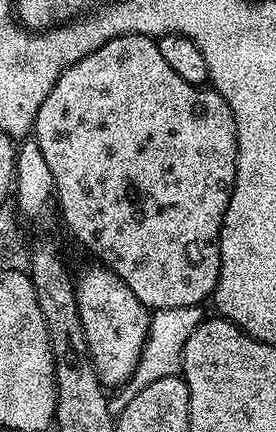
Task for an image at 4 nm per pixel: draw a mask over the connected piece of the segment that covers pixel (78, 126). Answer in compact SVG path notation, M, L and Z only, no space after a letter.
M121 35L112 41L108 41L104 45L100 45L100 49L96 49L96 53L92 53L88 57L84 57L80 61L76 61L76 65L72 65L60 77L60 81L56 81L56 85L52 85L52 93L48 93L48 97L44 97L44 105L40 105L40 109L36 113L36 121L34 122L34 130L32 132L33 139L40 145L40 153L44 153L44 161L48 161L48 169L52 169L52 181L54 182L54 192L56 196L56 207L62 210L62 219L66 222L66 227L95 255L95 260L100 261L101 266L106 267L112 273L116 273L116 277L120 277L120 281L124 281L124 285L128 285L128 289L132 289L132 293L136 293L136 297L148 309L162 310L175 309L176 306L196 306L202 305L213 296L214 286L218 284L218 274L220 273L220 233L222 232L222 222L224 221L224 213L228 209L228 201L230 194L234 188L236 181L236 165L238 164L238 134L236 133L236 121L232 109L228 109L228 101L224 101L224 97L220 97L220 93L211 89L209 86L203 85L197 87L188 81L184 81L184 77L180 77L180 73L176 73L176 69L172 69L172 65L164 62L164 57L160 53L157 42L149 35Z

